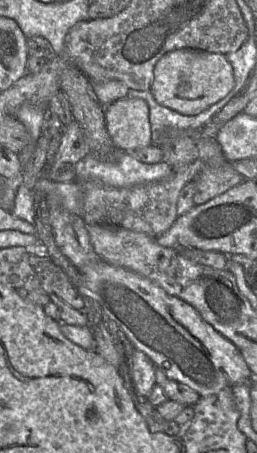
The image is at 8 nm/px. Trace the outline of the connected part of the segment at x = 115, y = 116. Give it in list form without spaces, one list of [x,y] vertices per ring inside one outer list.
[[[126,96],[105,105],[104,115],[117,151],[132,153],[152,144],[149,106],[145,100]]]

